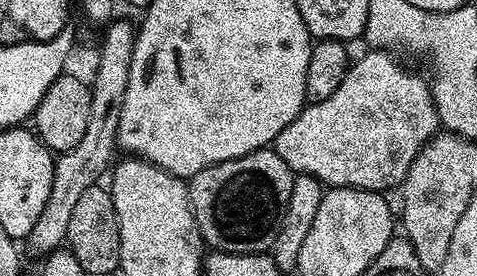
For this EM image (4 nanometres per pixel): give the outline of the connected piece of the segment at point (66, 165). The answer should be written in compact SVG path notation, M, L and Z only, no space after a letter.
M114 18L112 22L104 28L105 36L101 39L101 48L97 51L97 68L93 71L91 78L91 114L87 117L87 129L83 133L82 139L75 144L75 149L67 149L60 152L53 161L53 184L51 185L51 197L47 197L47 205L43 205L43 213L39 213L39 221L31 229L27 237L27 244L40 257L45 257L58 250L65 243L67 224L71 221L71 213L75 210L75 205L83 193L83 189L98 186L101 174L110 170L114 162L115 154L118 150L117 130L119 129L119 113L123 113L123 97L127 94L127 76L131 74L131 53L135 53L135 41L137 33L134 24L129 24L127 20Z

